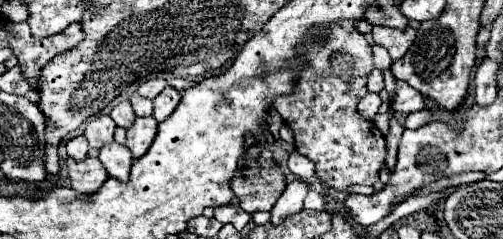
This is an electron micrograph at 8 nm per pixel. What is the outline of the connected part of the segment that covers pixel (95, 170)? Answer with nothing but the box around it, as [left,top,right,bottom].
[66,157,108,193]

